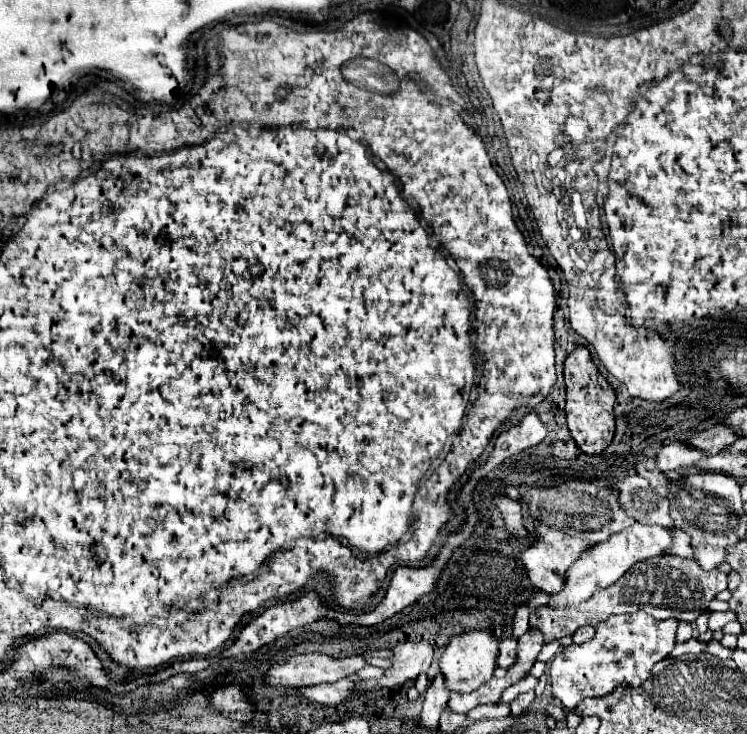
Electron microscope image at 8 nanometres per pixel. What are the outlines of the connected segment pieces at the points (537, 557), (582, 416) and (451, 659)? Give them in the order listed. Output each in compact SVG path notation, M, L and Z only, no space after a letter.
M536 525L536 539L534 543L530 543L528 549L520 551L520 563L522 567L526 569L528 573L528 579L532 581L534 587L546 591L546 593L558 593L564 585L564 573L566 569L578 559L578 555L588 549L592 543L584 541L584 539L578 539L578 537L568 537L568 535L562 535L560 531L554 531L554 529L548 529L544 525Z
M572 351L566 359L566 371L564 371L564 377L566 377L566 419L568 419L568 429L574 437L574 441L578 443L578 447L588 453L588 455L596 455L596 453L602 453L612 437L614 437L614 401L616 401L616 395L614 395L614 389L612 385L598 373L598 369L594 367L594 363L584 363L584 369L582 365L574 359L578 351Z
M476 627L452 635L450 643L446 645L440 657L440 671L446 677L446 687L450 691L460 693L470 693L478 689L482 683L492 679L492 673L496 669L496 657L498 657L498 637L490 629Z

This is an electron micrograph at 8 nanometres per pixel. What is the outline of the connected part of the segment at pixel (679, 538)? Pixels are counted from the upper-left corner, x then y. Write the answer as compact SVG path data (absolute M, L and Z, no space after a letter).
M672 531L672 535L674 535L674 545L668 553L692 559L694 555L692 555L692 549L690 549L690 537L686 533L678 533L678 531Z

